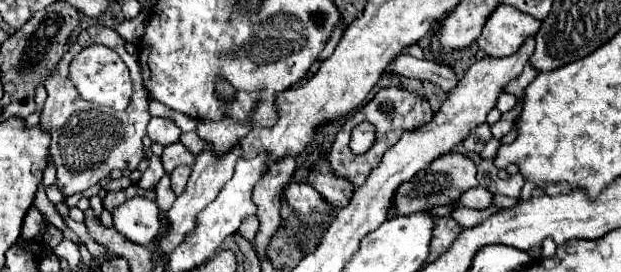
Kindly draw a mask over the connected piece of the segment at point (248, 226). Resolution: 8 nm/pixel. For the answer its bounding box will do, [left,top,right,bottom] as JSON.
[239,218,259,244]

